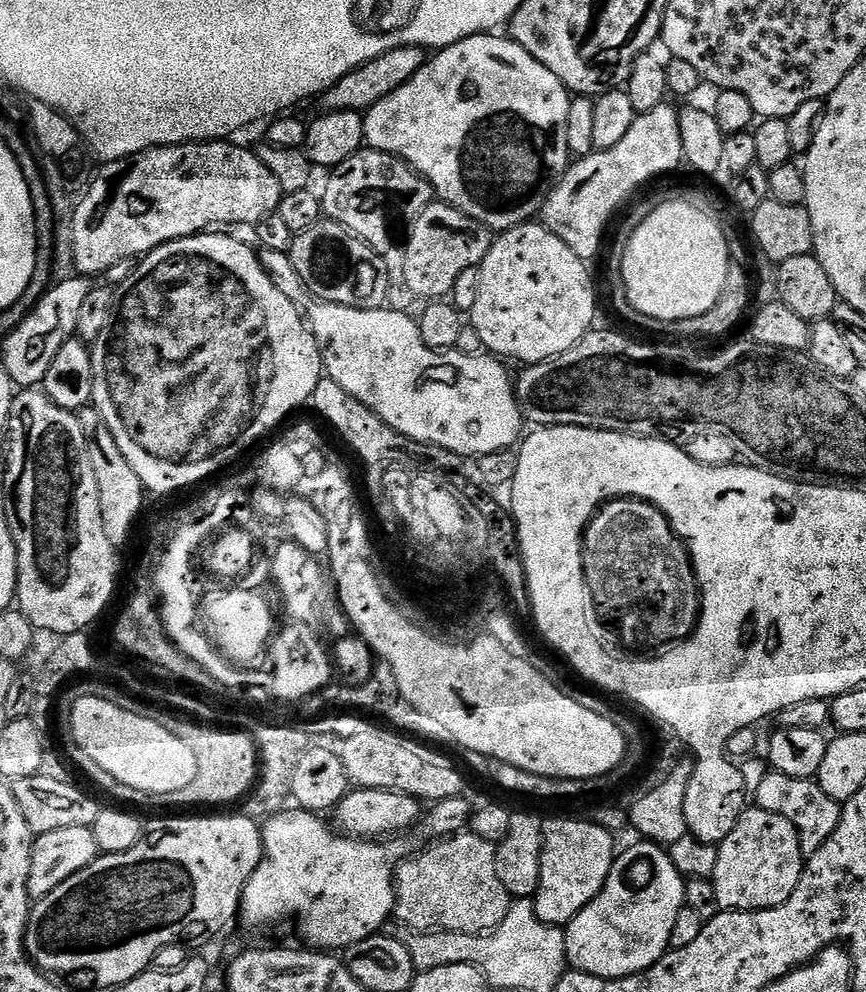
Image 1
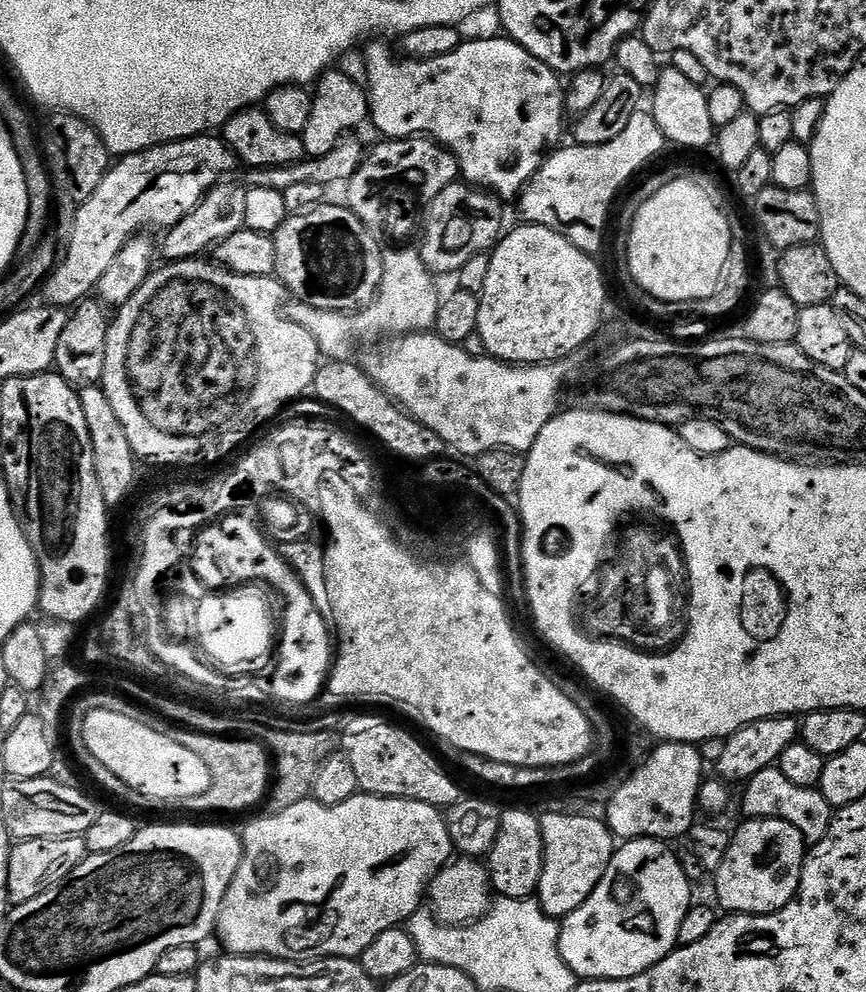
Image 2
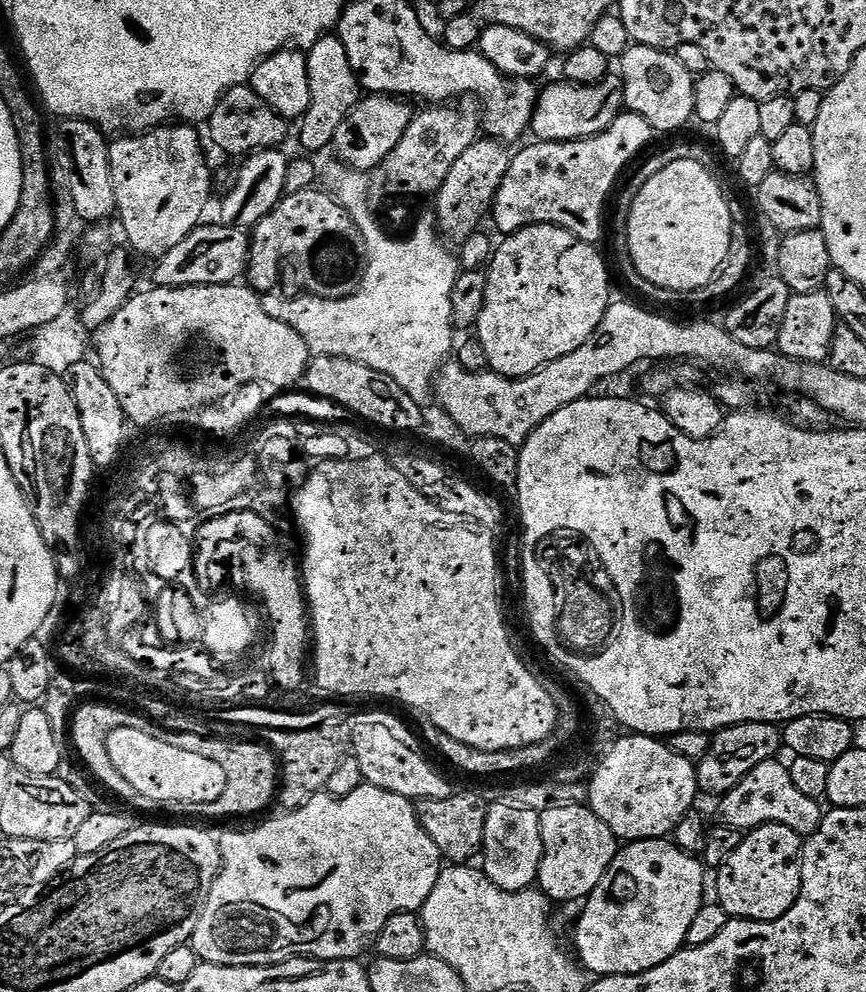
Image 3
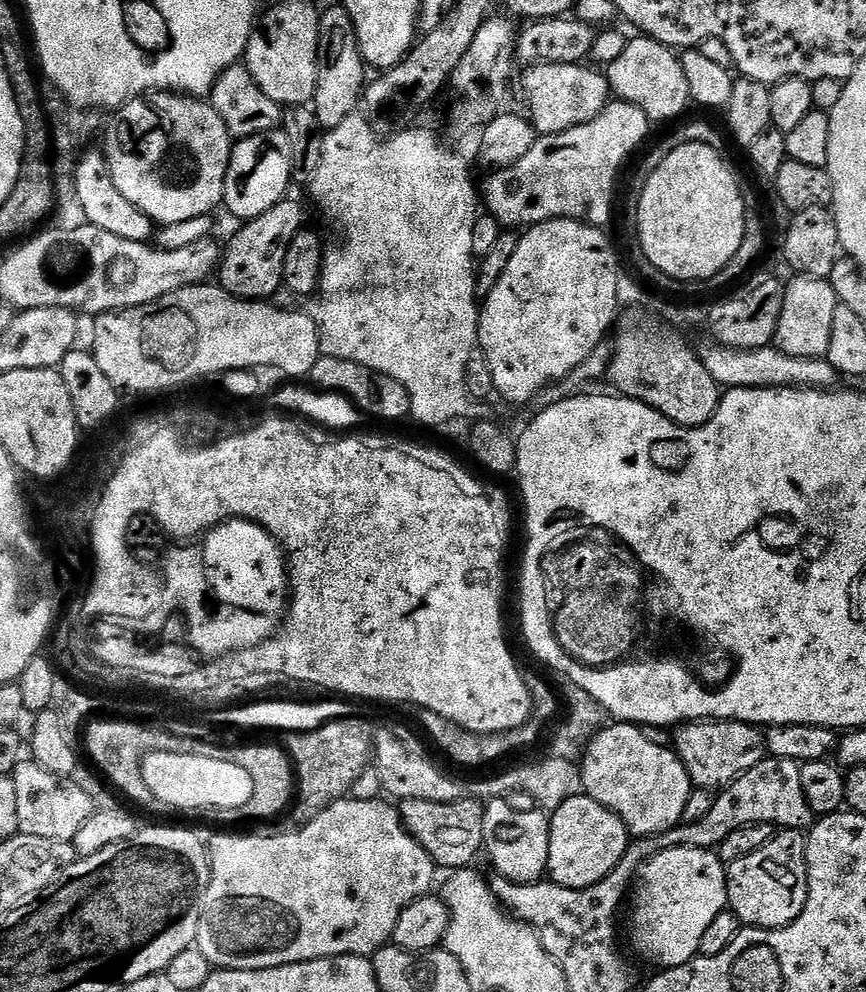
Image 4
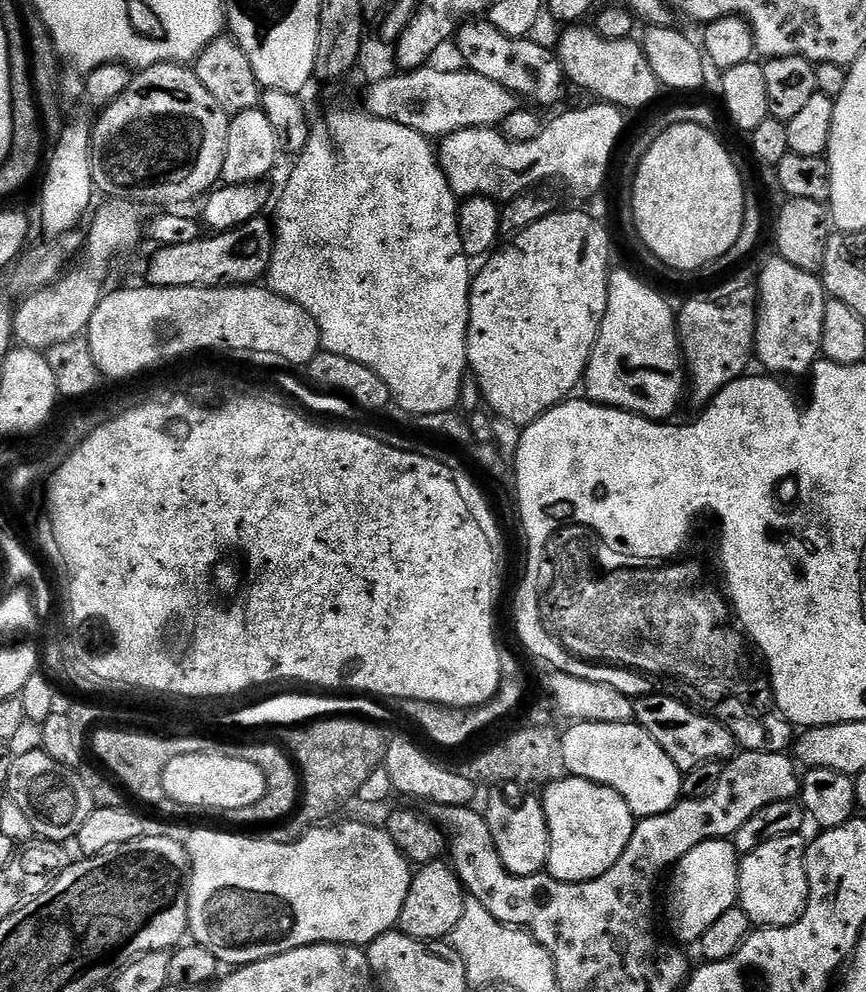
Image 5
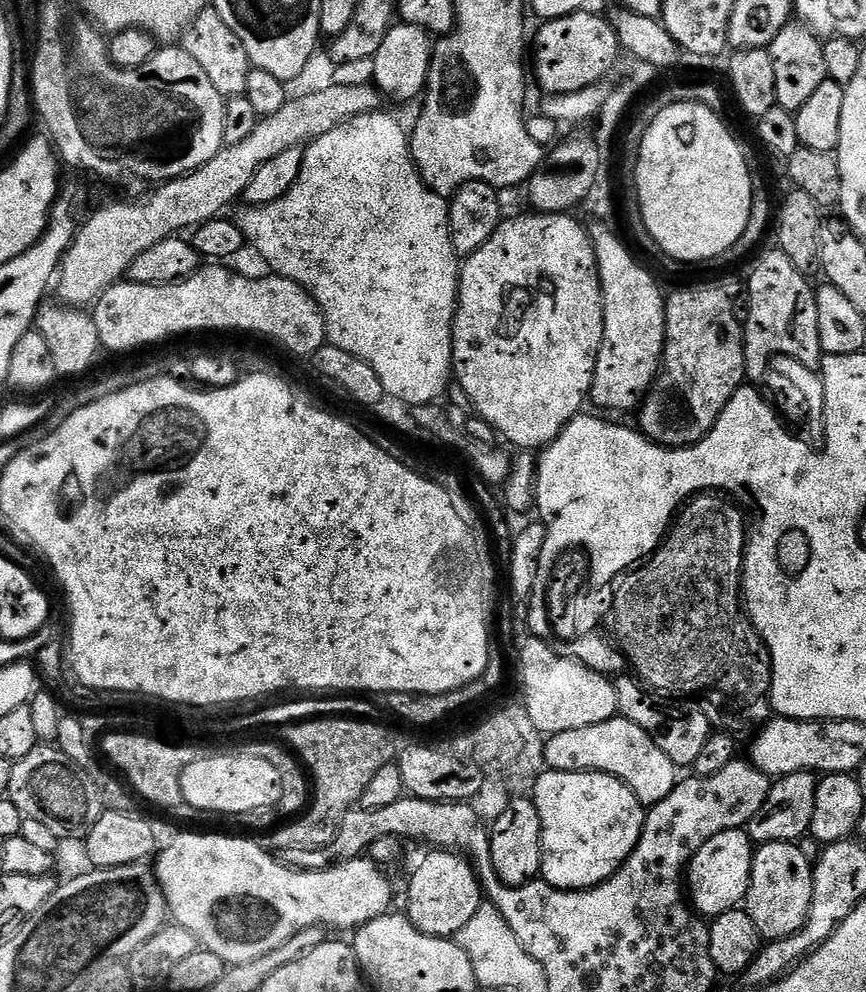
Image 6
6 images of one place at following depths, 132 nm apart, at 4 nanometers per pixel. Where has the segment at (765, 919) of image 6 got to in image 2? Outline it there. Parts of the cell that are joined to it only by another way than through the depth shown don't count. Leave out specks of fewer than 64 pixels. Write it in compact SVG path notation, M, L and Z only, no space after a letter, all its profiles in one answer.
M748 818L743 822L745 824L737 832L731 833L732 841L726 850L726 858L722 858L722 866L714 873L717 900L715 903L721 909L724 907L723 911L728 914L765 916L771 912L780 912L795 898L800 885L806 855L804 835L794 830L790 822L782 822L778 818L762 818L761 820Z

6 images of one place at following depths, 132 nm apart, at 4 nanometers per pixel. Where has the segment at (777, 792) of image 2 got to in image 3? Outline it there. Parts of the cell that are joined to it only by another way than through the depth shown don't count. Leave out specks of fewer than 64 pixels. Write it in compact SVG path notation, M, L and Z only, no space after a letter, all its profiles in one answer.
M779 759L767 760L762 762L762 766L754 766L754 770L750 774L746 774L746 778L742 778L742 782L738 782L738 786L734 786L734 790L730 790L724 796L719 797L720 816L723 827L734 828L741 833L747 834L754 828L761 828L767 824L785 824L790 826L790 830L797 832L802 838L813 836L820 828L821 822L825 818L825 813L820 812L822 807L821 801L814 798L806 798L806 794L794 787L794 778L790 778L790 767L787 763L780 764Z

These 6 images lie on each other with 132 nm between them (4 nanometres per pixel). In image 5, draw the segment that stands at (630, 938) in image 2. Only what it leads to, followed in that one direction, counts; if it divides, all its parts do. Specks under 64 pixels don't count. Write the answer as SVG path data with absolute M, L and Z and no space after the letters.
M721 838L694 846L694 850L690 850L690 854L682 857L680 863L671 869L672 893L668 896L668 908L672 911L672 932L681 945L695 945L716 919L722 918L726 910L737 907L740 862L735 843L731 839Z

